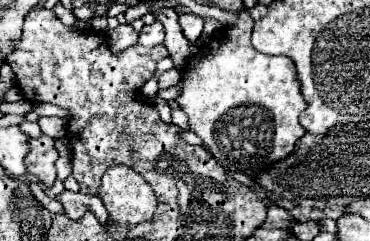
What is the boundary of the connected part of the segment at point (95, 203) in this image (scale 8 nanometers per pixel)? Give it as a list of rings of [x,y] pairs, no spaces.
[[[64,191],[58,201],[64,205],[64,211],[70,219],[78,221],[86,211],[90,211],[102,225],[106,225],[108,219],[108,211],[102,203],[100,197],[94,195],[84,195],[84,193],[72,193],[72,191]]]

